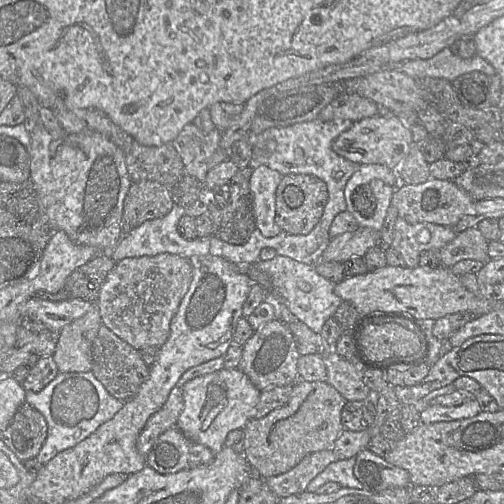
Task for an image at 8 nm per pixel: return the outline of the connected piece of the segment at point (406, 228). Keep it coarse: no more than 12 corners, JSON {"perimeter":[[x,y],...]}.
{"perimeter":[[398,217],[391,248],[405,266],[456,237],[451,227]]}

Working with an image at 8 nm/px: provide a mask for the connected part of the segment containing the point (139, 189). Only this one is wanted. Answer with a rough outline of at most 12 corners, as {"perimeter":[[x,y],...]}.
{"perimeter":[[132,183],[124,200],[122,235],[173,206],[170,188]]}

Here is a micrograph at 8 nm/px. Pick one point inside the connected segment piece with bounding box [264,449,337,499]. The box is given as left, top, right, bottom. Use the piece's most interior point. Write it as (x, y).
(296, 480)

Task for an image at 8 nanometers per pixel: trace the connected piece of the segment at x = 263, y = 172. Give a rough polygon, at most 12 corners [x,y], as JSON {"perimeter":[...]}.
{"perimeter":[[255,165],[250,177],[252,210],[264,237],[275,223],[276,189],[282,175]]}

